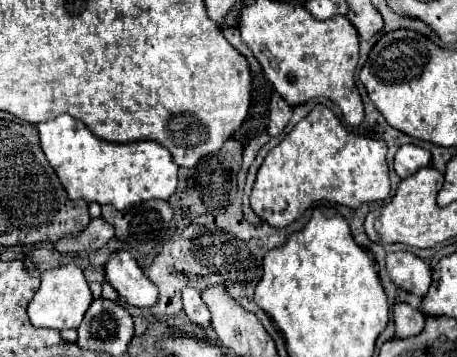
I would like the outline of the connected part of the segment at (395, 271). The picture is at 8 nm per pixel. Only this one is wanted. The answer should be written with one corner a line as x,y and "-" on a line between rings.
396,251
386,257
386,271
390,279
404,291
410,291
418,297
424,297
430,283
432,283
432,271
430,265
416,257
410,251

